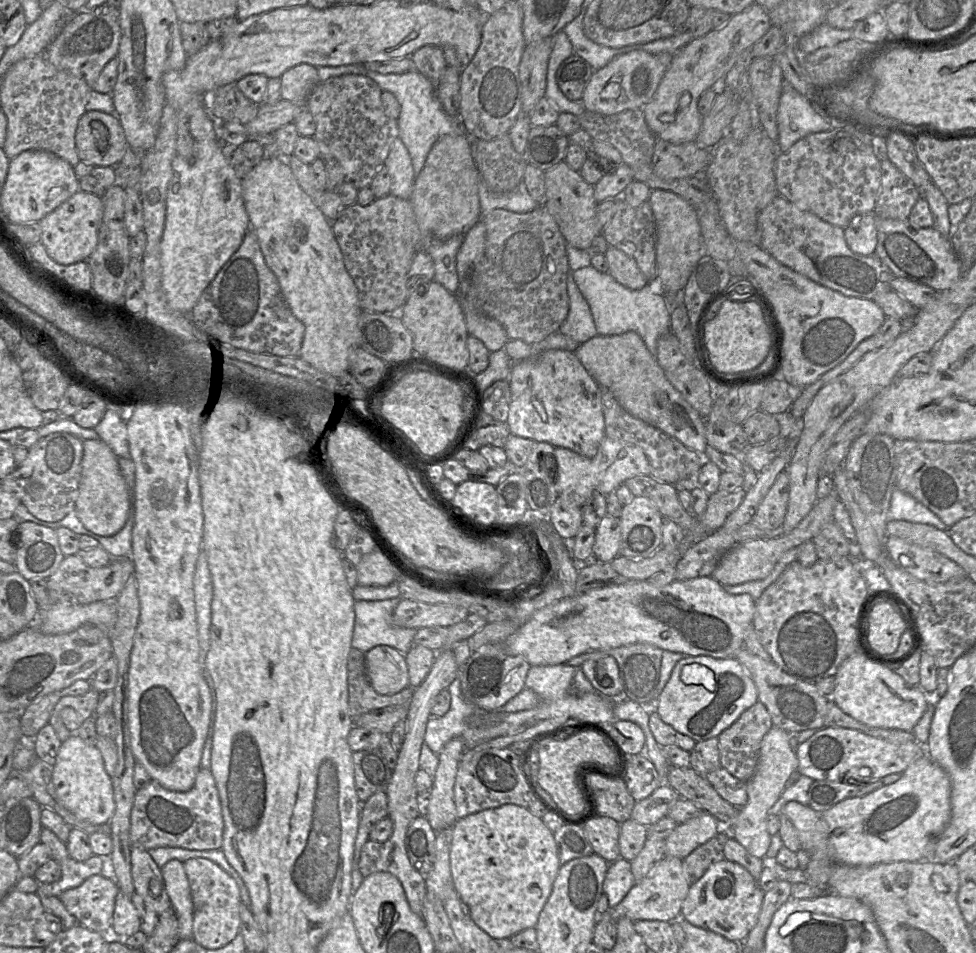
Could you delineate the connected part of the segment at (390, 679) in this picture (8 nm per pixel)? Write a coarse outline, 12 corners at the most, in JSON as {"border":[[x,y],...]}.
{"border":[[387,645],[365,653],[374,690],[409,686],[405,656]]}

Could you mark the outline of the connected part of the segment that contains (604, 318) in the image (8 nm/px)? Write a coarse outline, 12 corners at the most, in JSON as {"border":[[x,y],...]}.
{"border":[[573,271],[598,335],[638,333],[656,356],[671,331],[666,297]]}

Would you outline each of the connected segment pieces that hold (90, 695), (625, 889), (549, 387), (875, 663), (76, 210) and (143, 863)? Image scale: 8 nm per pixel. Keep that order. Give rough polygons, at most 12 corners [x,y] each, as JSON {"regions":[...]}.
{"regions":[[[92,688],[81,696],[64,695],[48,723],[58,734],[60,712],[73,708],[83,721],[95,718],[101,694]],[[630,861],[609,863],[603,893],[610,908],[635,884]],[[574,352],[513,362],[511,434],[594,457],[600,386]],[[864,647],[831,699],[873,728],[912,731],[930,703]],[[79,189],[39,222],[49,257],[87,260],[102,197]],[[131,847],[137,893],[157,915],[172,908],[161,868]]]}

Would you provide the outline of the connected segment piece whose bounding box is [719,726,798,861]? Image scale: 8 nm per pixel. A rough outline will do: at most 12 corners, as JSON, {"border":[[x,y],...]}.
{"border":[[773,726],[762,740],[747,803],[719,833],[763,861],[768,815],[797,769],[790,734]]}

